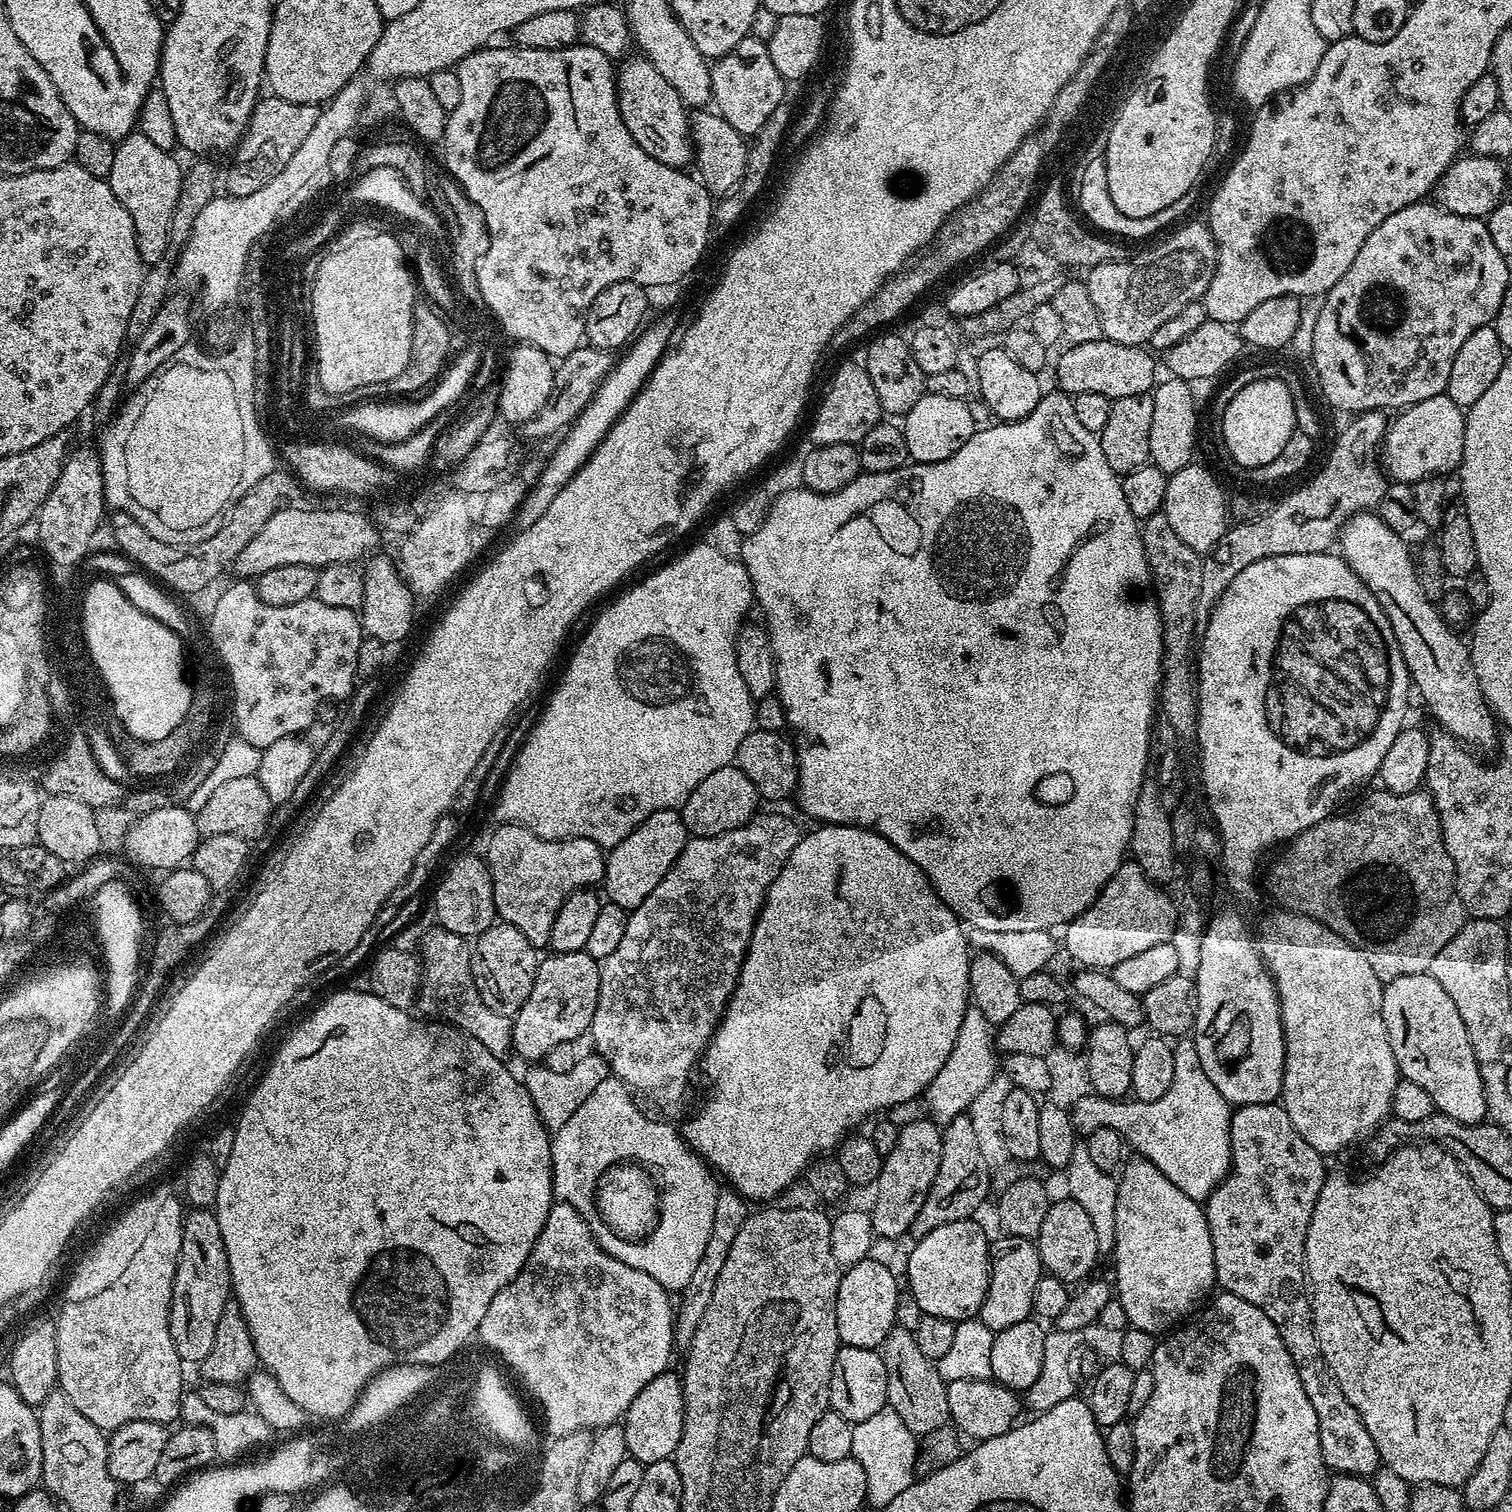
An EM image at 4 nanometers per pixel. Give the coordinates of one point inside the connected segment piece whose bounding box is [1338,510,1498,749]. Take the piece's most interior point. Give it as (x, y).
(1439, 665)

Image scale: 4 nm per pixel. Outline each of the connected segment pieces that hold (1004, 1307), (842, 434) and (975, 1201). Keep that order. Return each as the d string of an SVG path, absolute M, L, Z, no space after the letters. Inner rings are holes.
M1005 1235L999 1239L993 1239L988 1249L988 1289L978 1317L994 1333L1033 1315L1034 1290L1038 1290L1042 1275L1040 1255L1032 1240Z
M848 360L845 364L840 364L832 372L832 377L828 380L828 389L824 392L824 397L820 400L820 405L816 408L816 413L812 416L812 425L808 428L808 436L812 439L813 445L838 446L839 444L859 445L870 430L874 430L876 424L881 423L882 413L878 402L878 393L874 390L874 385L870 383L870 374L866 374L863 363Z
M970 1116L954 1117L943 1125L942 1131L942 1162L938 1166L938 1178L934 1178L926 1202L922 1202L922 1210L918 1210L918 1218L912 1223L911 1235L916 1238L930 1234L930 1230L938 1230L938 1226L946 1226L946 1222L969 1219L975 1213L972 1211L988 1196L990 1173L978 1150Z

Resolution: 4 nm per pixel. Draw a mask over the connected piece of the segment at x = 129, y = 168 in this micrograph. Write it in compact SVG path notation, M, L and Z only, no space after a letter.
M133 130L116 144L114 166L106 178L110 190L114 190L114 198L118 198L118 202L130 210L130 218L134 218L138 254L148 266L165 259L170 252L170 218L178 206L178 194L184 181L182 164L180 168L174 157L172 152L162 150L162 146L154 146L150 138Z

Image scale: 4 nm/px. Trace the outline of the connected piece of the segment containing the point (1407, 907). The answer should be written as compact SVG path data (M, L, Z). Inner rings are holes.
M1383 790L1375 791L1370 793L1353 812L1341 811L1339 814L1327 816L1322 822L1302 830L1293 840L1287 841L1286 847L1283 849L1283 851L1285 850L1284 856L1278 857L1268 872L1268 888L1272 891L1273 898L1280 903L1277 905L1281 909L1297 912L1322 922L1322 926L1334 930L1334 934L1346 938L1346 942L1350 942L1358 950L1362 950L1362 954L1366 954L1367 960L1370 961L1370 966L1374 966L1374 974L1378 974L1380 981L1387 982L1394 978L1402 978L1406 974L1428 972L1430 962L1434 962L1438 950L1442 950L1442 946L1446 946L1446 942L1450 942L1450 938L1454 938L1454 934L1458 934L1462 925L1466 923L1466 913L1458 898L1454 862L1450 862L1450 854L1446 854L1440 819L1432 797L1424 790L1401 796Z

